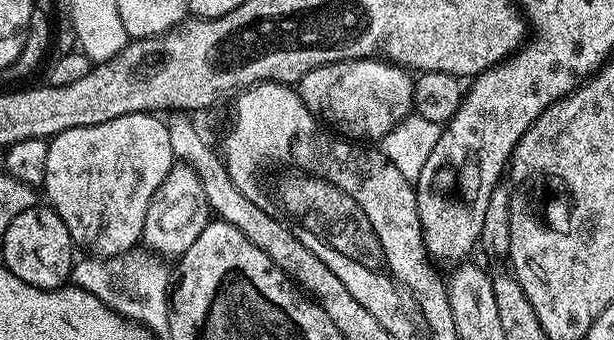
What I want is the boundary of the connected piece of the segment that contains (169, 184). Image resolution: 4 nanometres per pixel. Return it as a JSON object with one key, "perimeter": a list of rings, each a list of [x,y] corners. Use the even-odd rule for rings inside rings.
{"perimeter":[[[173,163],[173,168],[163,173],[154,198],[150,198],[150,206],[146,210],[146,222],[140,235],[143,247],[161,257],[178,258],[190,246],[194,246],[194,238],[206,230],[210,219],[210,209],[206,202],[206,193],[202,190],[202,182],[198,174],[189,164]]]}

